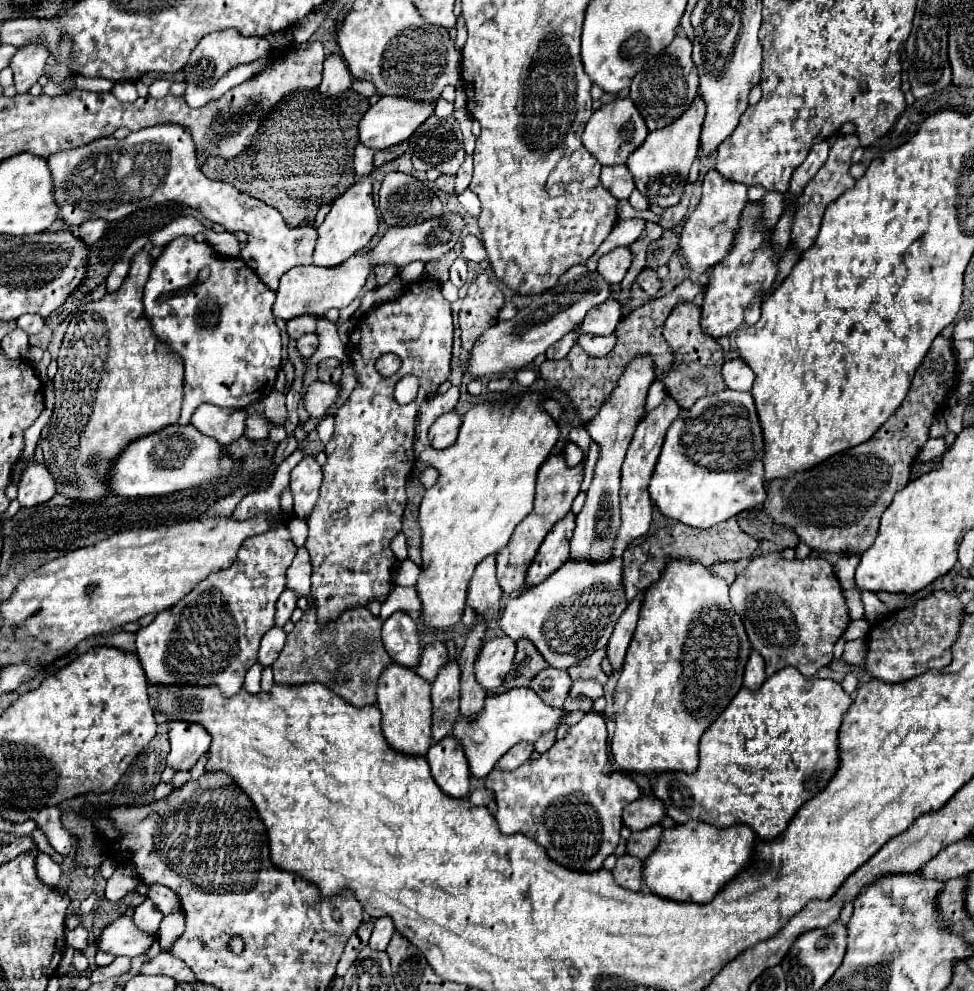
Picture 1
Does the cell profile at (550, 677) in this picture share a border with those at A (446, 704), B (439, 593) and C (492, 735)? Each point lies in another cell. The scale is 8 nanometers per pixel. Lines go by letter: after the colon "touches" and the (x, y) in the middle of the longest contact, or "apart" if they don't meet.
A: apart
B: apart
C: touches (543, 699)

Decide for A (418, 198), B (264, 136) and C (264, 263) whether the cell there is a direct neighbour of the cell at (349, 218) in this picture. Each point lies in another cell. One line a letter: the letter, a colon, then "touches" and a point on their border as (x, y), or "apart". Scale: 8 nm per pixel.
A: touches (378, 212)
B: touches (344, 191)
C: touches (315, 244)

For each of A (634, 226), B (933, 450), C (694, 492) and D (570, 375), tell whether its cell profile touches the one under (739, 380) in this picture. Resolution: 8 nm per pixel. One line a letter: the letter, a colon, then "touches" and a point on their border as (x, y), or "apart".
A: apart
B: apart
C: touches (738, 391)
D: apart

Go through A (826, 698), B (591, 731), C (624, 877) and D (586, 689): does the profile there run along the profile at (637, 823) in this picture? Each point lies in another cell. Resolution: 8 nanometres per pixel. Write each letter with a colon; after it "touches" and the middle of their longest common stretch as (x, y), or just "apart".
A: touches (662, 801)
B: touches (626, 806)
C: apart
D: apart

